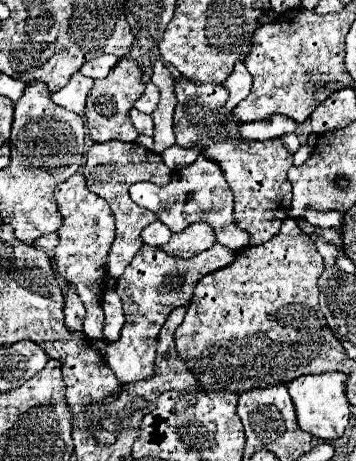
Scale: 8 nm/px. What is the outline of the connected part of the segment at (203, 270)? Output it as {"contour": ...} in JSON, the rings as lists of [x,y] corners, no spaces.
{"contour":[[[218,242],[212,248],[188,260],[170,256],[162,248],[156,248],[156,246],[144,244],[140,248],[140,252],[132,258],[124,274],[116,280],[116,292],[122,298],[124,316],[126,316],[122,334],[118,340],[106,344],[104,348],[106,362],[122,384],[138,382],[138,380],[152,376],[152,362],[156,356],[158,332],[162,324],[166,322],[166,316],[170,314],[170,310],[176,306],[188,306],[188,300],[192,298],[192,290],[196,282],[202,276],[228,266],[232,258],[234,258],[234,252],[220,246]]]}

